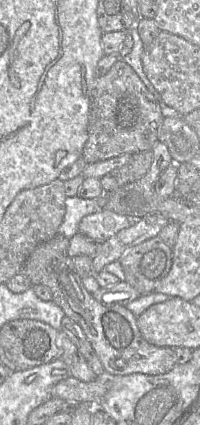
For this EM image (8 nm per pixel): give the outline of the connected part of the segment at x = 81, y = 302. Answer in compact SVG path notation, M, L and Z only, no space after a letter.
M58 233L35 248L21 273L31 280L32 285L44 285L51 289L52 301L82 327L107 373L159 375L171 371L176 365L174 348L158 347L147 342L139 330L137 316L126 306L104 305L97 301L77 273L69 247L70 239Z

